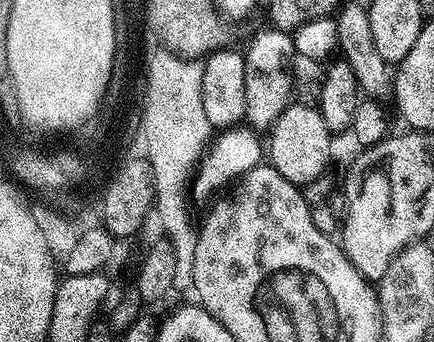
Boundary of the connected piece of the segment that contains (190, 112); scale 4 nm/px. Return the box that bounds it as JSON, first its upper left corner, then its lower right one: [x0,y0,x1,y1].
[139,53,211,290]

